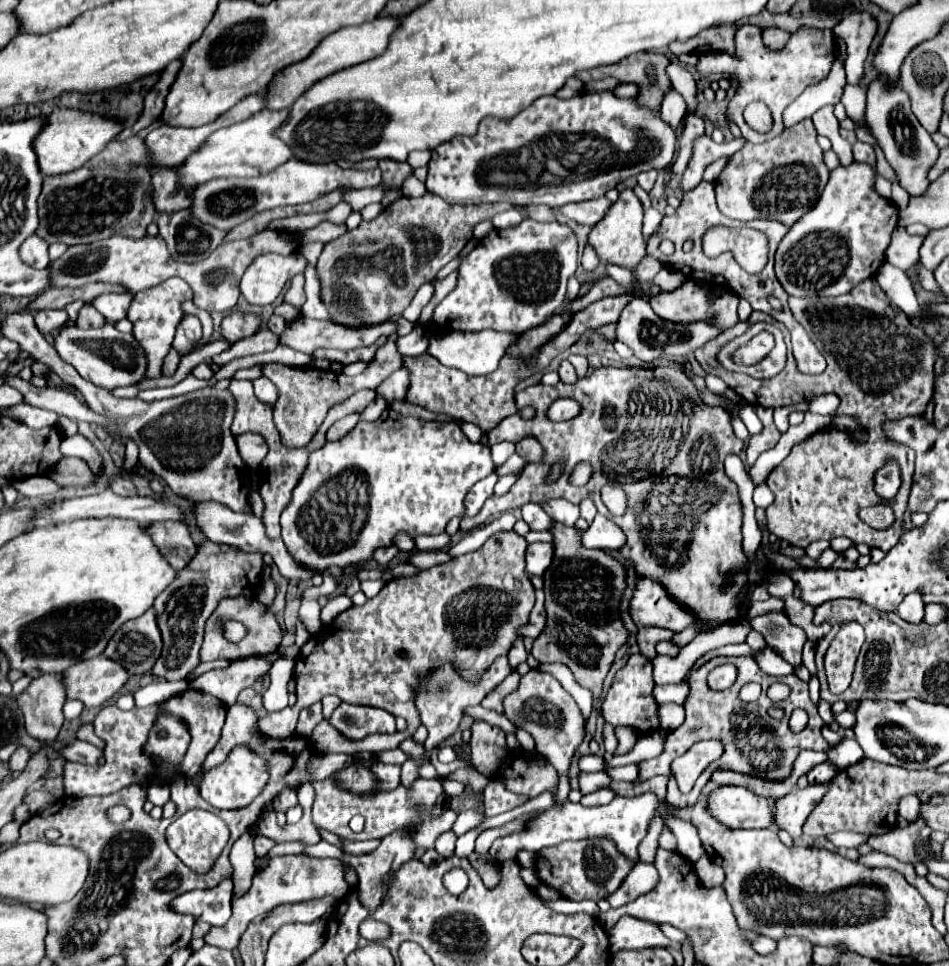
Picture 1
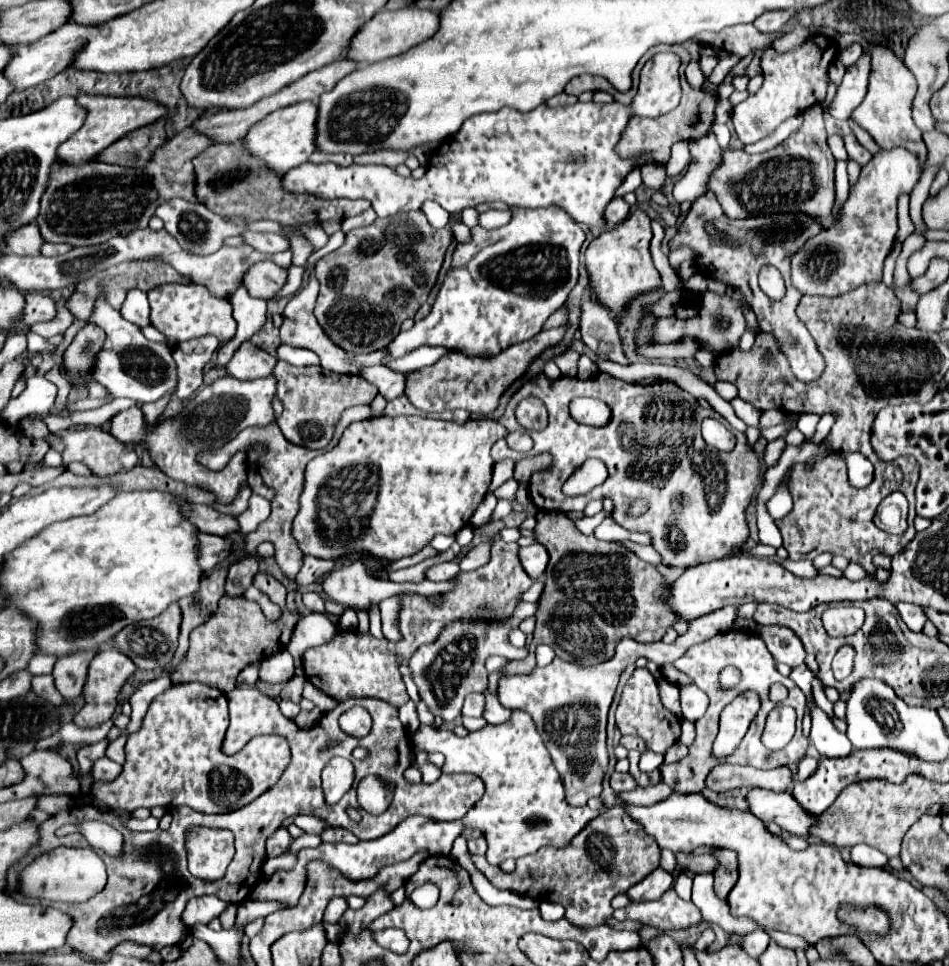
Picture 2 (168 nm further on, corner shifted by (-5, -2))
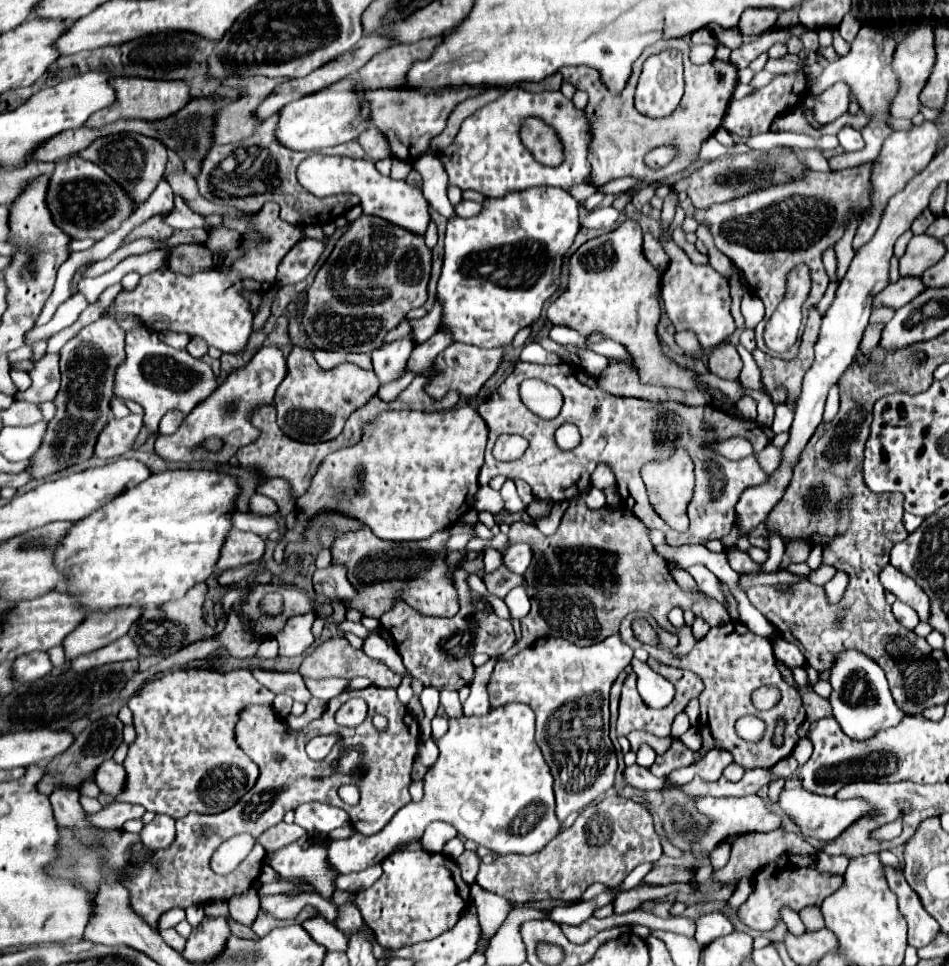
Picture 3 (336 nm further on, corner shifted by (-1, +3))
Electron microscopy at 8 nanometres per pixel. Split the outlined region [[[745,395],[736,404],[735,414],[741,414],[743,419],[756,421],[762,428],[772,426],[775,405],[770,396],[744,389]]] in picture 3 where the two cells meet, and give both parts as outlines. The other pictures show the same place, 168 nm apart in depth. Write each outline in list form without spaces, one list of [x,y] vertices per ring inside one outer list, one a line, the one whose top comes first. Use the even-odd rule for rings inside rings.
[[[744,389],[745,395],[751,396],[758,405],[758,418],[756,422],[762,428],[768,428],[772,426],[774,420],[774,408],[775,405],[772,402],[770,396],[766,394],[761,394],[757,392],[750,392],[749,390]]]
[[[744,395],[736,404],[735,414],[741,414],[743,419],[756,421],[758,418],[758,405],[755,399],[749,395]]]

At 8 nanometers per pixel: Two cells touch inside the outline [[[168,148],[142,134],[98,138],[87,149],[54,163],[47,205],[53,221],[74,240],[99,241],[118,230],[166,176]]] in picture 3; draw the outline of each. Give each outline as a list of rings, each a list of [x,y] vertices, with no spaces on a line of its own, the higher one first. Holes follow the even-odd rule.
[[[135,133],[98,138],[98,141],[78,152],[78,155],[103,169],[112,181],[128,194],[132,200],[132,211],[137,211],[142,202],[146,202],[151,197],[159,181],[165,178],[165,169],[170,156],[168,148],[162,142]]]
[[[78,154],[54,163],[47,205],[53,221],[74,240],[99,241],[118,230],[132,214],[132,200],[99,166]]]

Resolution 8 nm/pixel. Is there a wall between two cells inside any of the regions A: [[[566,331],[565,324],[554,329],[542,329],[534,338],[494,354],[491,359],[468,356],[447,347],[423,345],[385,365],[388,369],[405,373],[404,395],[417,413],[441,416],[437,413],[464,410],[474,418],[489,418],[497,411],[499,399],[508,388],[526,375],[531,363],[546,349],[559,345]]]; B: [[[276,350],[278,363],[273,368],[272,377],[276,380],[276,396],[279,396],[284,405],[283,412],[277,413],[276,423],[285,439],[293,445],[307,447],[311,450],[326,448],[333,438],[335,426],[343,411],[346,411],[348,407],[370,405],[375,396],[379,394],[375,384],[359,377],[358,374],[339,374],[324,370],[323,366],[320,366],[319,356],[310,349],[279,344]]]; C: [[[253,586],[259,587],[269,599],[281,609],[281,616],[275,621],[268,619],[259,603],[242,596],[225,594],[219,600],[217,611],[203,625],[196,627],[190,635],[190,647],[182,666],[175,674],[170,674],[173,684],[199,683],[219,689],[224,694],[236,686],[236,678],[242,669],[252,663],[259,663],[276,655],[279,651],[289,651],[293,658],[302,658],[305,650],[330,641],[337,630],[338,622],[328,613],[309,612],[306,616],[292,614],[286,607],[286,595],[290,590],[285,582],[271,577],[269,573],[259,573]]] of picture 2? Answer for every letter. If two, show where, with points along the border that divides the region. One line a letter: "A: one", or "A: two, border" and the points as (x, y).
A: two, border (453, 351), (444, 354), (428, 365), (405, 373)
B: two, border (278, 361), (285, 360), (290, 364), (319, 366)
C: two, border (299, 616), (285, 647), (286, 649)

